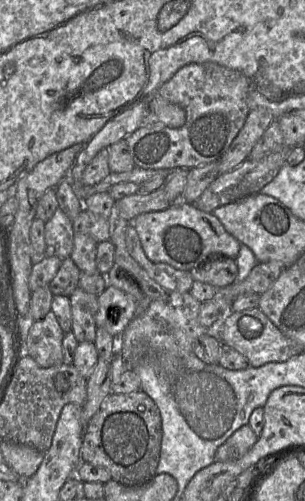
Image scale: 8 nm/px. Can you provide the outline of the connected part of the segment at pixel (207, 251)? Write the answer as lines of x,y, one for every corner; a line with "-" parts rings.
179,201
165,210
140,214
130,224
136,229
148,259
179,270
190,271
219,257
235,259
239,253
240,242
224,229
212,213
203,212
194,204

